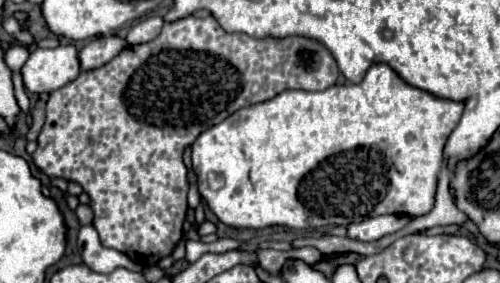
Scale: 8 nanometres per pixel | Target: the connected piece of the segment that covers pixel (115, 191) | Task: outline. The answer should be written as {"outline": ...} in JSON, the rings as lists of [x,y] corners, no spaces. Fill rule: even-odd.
{"outline":[[[186,16],[162,26],[158,38],[126,46],[108,64],[84,70],[68,86],[50,94],[46,102],[46,122],[38,136],[38,148],[32,154],[34,164],[48,176],[74,180],[90,196],[94,210],[94,228],[106,248],[124,252],[140,266],[154,266],[170,256],[182,238],[182,224],[188,202],[188,168],[182,162],[184,148],[200,132],[220,124],[232,112],[266,102],[284,90],[326,90],[338,78],[338,66],[330,50],[318,40],[290,36],[284,40],[250,38],[248,34],[228,34],[212,16]]]}

